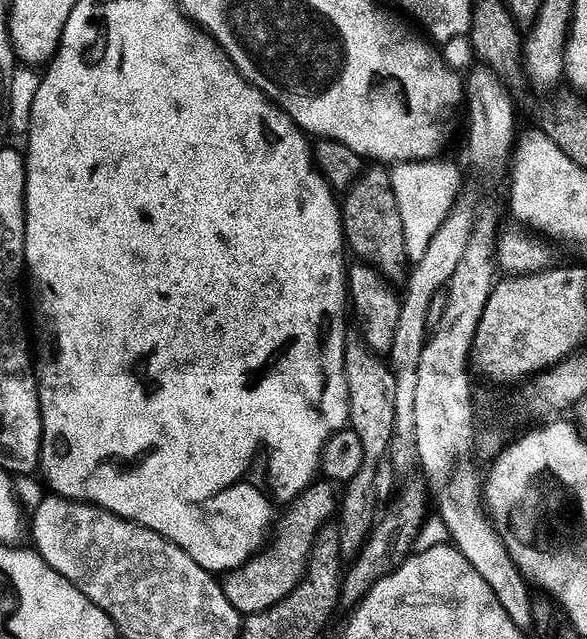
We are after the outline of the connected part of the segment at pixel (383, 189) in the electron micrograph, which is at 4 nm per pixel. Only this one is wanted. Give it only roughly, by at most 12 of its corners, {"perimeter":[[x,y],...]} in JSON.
{"perimeter":[[384,166],[344,192],[348,250],[390,281],[406,278],[399,201]]}

